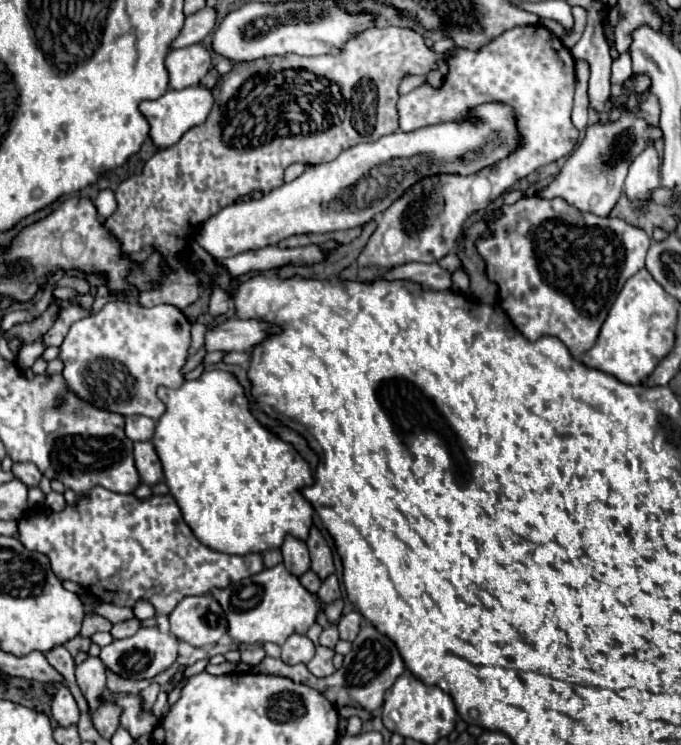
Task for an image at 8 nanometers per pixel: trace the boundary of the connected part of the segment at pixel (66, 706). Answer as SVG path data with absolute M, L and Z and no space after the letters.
M66 685L58 687L58 693L52 699L52 717L60 727L70 727L78 723L78 705Z

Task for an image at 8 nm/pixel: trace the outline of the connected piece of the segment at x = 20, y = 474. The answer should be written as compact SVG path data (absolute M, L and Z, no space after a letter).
M14 463L12 473L14 473L14 477L20 479L28 489L38 487L38 483L40 483L40 479L42 479L42 473L40 473L38 467L32 465L32 463Z

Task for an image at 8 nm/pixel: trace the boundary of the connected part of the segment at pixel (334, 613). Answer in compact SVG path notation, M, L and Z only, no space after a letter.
M336 600L324 609L324 613L329 622L335 623L342 615L344 603L342 600Z

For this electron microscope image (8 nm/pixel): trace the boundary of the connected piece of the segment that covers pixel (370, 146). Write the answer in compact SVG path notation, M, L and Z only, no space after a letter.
M484 103L470 111L470 115L480 117L482 123L472 125L468 121L464 123L440 123L416 129L412 133L396 131L392 135L386 135L374 143L360 143L346 151L342 151L334 161L322 163L322 165L308 165L306 171L296 177L290 183L280 185L278 189L272 189L270 193L262 195L260 199L250 201L238 201L222 211L218 211L214 217L206 219L200 225L198 231L198 245L208 251L214 259L222 261L228 257L234 257L238 253L260 249L266 245L276 245L278 241L300 235L300 233L330 233L338 229L352 229L368 223L372 217L382 213L396 201L410 185L414 185L418 179L436 175L436 173L458 173L458 175L470 175L476 173L488 165L494 165L496 161L504 159L516 145L518 145L518 133L512 117L512 109L502 103Z

